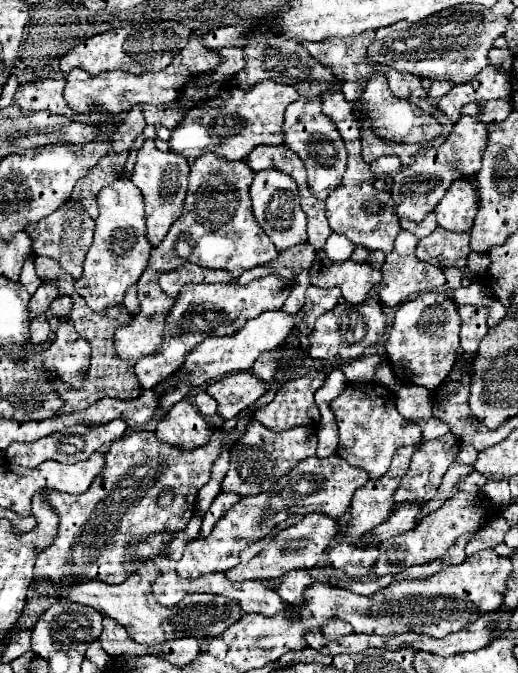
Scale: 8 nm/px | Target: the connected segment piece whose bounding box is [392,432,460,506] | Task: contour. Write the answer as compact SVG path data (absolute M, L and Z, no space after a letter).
M452 432L444 434L442 438L422 442L420 450L412 456L408 474L402 478L398 490L392 496L396 506L402 506L406 502L428 502L436 494L444 472L456 460L458 452L460 442Z

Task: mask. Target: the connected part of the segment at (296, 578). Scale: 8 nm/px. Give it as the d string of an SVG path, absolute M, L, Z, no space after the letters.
M292 570L284 574L284 578L274 578L274 580L264 580L264 584L276 582L272 588L274 592L280 594L280 598L288 604L300 604L304 602L304 590L310 586L310 576L308 570Z

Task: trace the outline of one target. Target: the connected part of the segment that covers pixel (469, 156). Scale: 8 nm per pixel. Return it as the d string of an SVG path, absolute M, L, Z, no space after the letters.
M462 116L458 124L454 124L448 140L440 144L440 148L420 148L414 160L414 174L404 172L392 184L394 196L394 210L398 218L410 218L414 222L426 218L434 206L444 198L448 186L456 180L470 180L478 174L482 166L482 156L488 142L488 126L478 121L475 116Z

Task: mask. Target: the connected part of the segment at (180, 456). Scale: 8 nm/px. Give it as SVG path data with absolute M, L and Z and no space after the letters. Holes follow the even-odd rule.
M250 418L238 420L238 428L232 436L226 436L222 428L218 428L206 446L186 454L176 446L160 442L154 432L130 432L112 442L104 456L104 470L84 494L72 496L56 490L48 492L48 504L56 510L60 522L52 546L48 546L36 560L34 580L52 580L58 588L68 588L76 576L80 576L80 580L102 580L106 584L124 582L130 576L126 572L128 562L124 560L128 540L162 530L182 530L192 518L198 490L210 480L210 468L218 458L222 444L240 440L248 422ZM164 490L172 490L174 494L168 508L160 508L156 502Z

